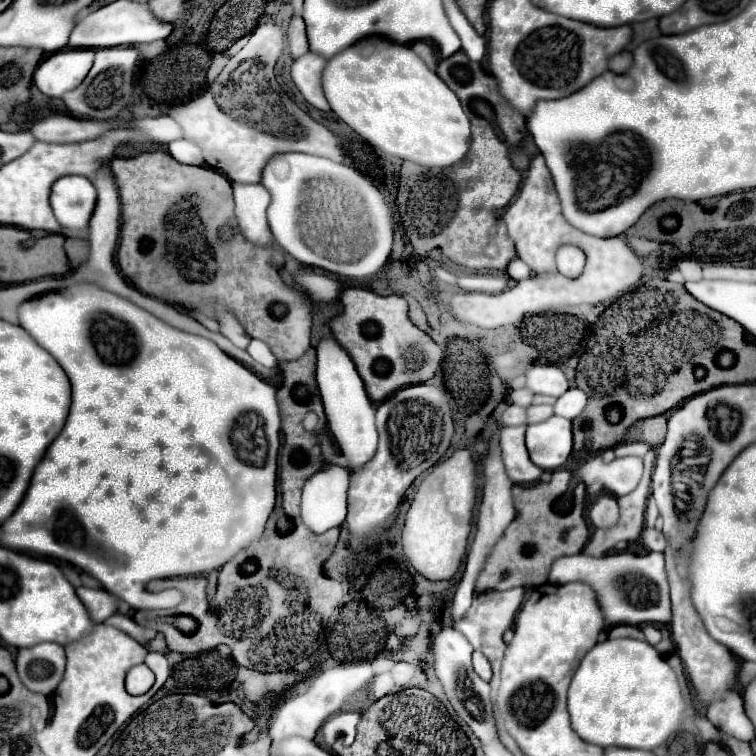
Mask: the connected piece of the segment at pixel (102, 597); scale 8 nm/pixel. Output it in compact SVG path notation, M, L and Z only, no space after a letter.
M79 587L77 589L79 599L87 607L91 619L95 623L103 623L107 617L115 615L119 609L119 597L105 589L89 589L89 587Z

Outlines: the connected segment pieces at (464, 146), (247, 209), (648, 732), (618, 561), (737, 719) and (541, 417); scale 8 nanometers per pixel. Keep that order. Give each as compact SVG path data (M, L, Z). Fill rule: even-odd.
M369 37L351 45L327 61L323 71L323 89L331 109L371 147L381 149L383 153L413 161L417 165L451 167L469 151L471 125L461 103L457 101L457 95L441 81L441 77L437 77L435 71L425 67L409 45L395 45L383 37Z
M233 183L235 195L235 215L243 235L255 245L271 245L273 235L267 225L267 205L269 191L263 185L245 185Z
M607 639L581 661L569 687L569 715L575 733L599 747L653 751L689 719L677 675L653 645L637 639Z
M583 553L571 557L559 557L553 563L549 577L581 577L581 581L589 583L599 595L599 605L605 615L605 629L611 629L621 623L629 625L669 623L671 605L669 605L669 583L663 553L645 553L645 555L613 553L599 559L587 557Z
M731 691L721 701L709 705L707 717L717 729L721 729L741 741L751 741L755 737L753 725L743 711L743 699L739 693Z
M531 405L527 409L527 417L529 417L529 423L539 423L539 421L545 421L553 415L553 407L551 405Z

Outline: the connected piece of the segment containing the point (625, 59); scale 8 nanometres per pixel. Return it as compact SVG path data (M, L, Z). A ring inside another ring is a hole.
M621 51L619 55L615 55L611 61L609 61L609 69L613 73L627 73L627 69L631 69L633 65L633 55L629 51Z

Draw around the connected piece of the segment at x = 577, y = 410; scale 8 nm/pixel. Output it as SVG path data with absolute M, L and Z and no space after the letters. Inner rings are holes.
M573 387L573 389L565 391L565 393L557 399L557 403L555 403L555 413L557 413L559 417L565 417L565 419L575 419L577 415L583 413L585 405L587 405L585 393L581 393L581 389Z

